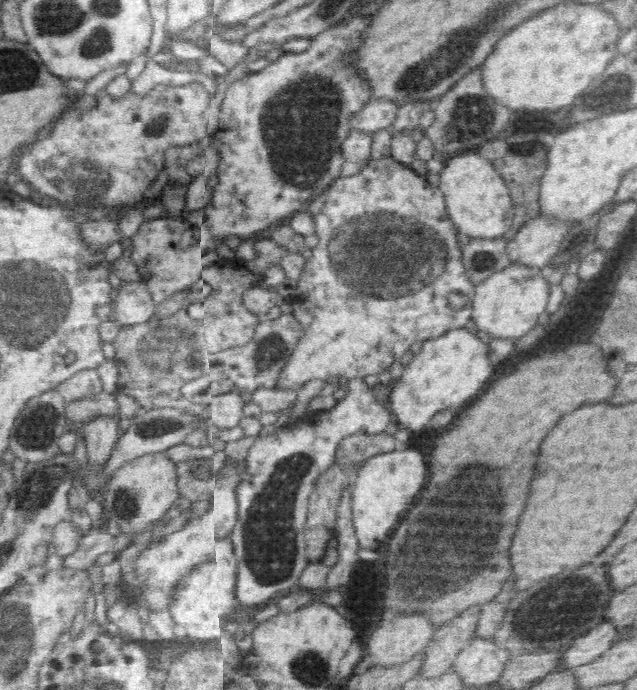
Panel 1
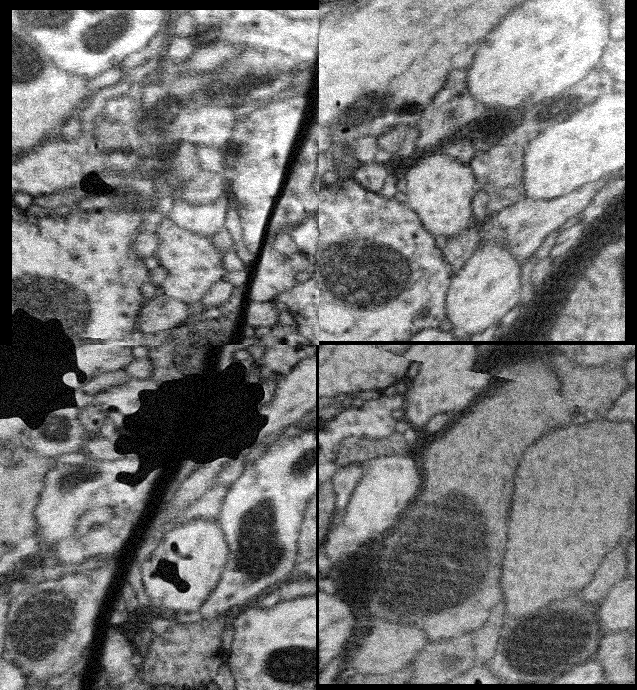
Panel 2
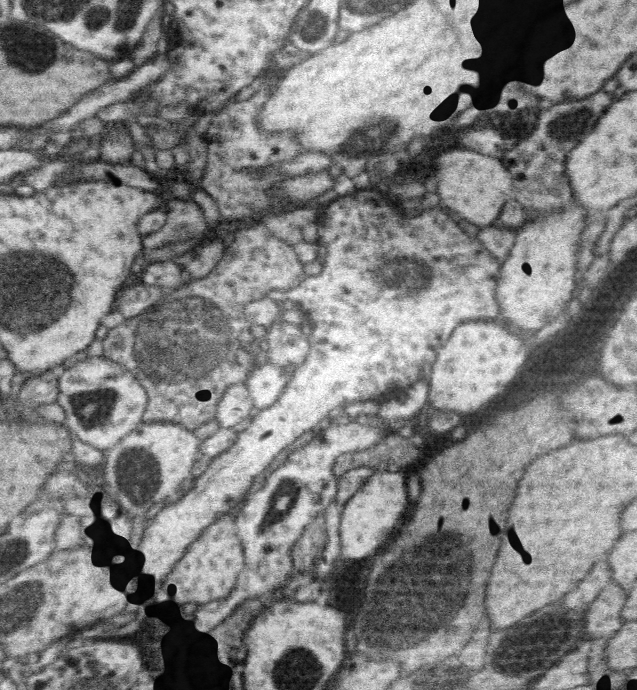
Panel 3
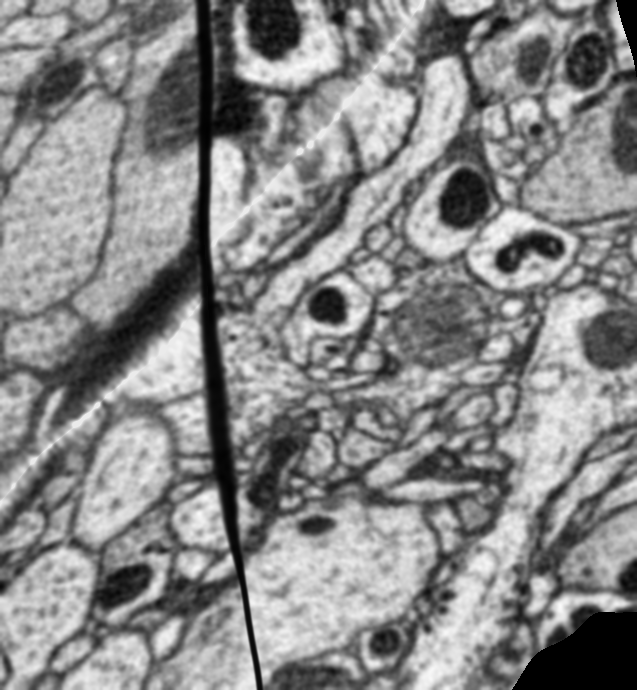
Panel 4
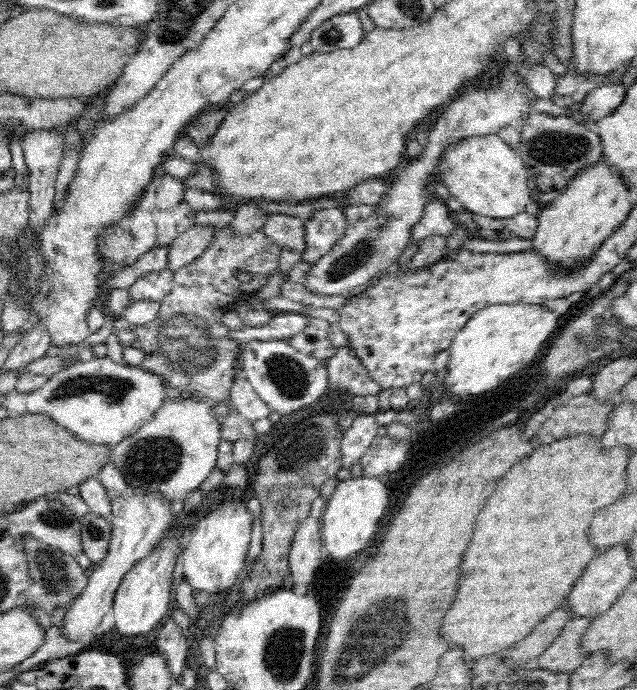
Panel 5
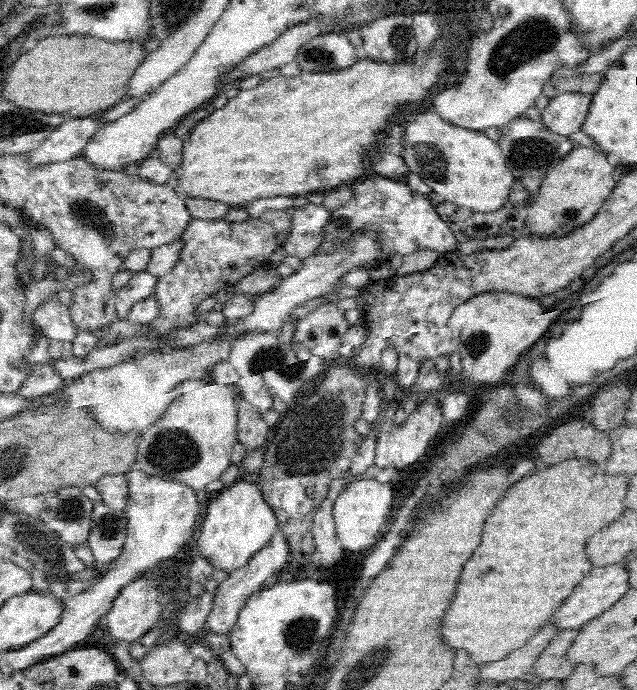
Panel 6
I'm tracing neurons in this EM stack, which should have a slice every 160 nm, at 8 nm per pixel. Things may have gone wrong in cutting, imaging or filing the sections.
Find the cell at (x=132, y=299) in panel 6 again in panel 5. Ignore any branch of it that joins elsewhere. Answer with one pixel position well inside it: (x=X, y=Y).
(x=155, y=287)

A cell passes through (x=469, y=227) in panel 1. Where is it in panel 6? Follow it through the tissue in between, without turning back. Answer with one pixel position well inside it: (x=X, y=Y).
(x=466, y=167)

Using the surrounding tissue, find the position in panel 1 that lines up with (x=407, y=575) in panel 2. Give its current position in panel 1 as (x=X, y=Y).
(x=401, y=581)

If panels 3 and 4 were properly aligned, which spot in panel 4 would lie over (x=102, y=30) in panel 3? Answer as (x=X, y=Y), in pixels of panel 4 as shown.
(x=585, y=605)

